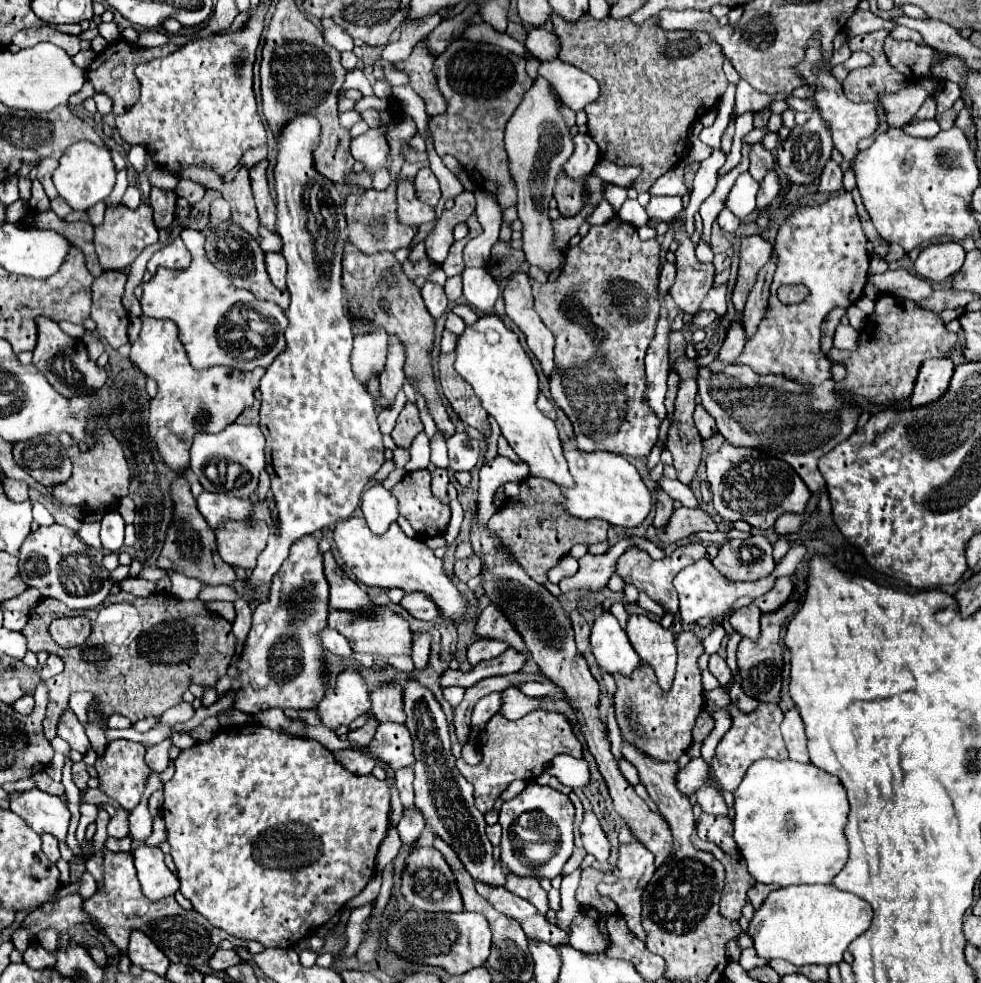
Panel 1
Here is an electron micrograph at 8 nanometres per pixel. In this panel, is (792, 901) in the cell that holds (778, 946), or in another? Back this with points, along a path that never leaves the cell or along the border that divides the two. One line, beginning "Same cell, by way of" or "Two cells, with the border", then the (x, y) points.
Same cell, by way of (783, 927)

